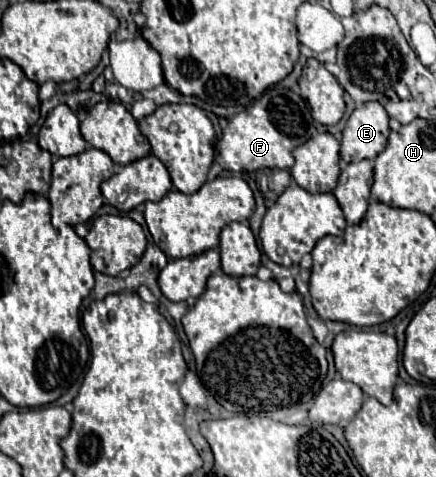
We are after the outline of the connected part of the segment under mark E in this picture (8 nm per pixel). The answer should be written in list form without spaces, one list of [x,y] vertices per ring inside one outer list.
[[[366,102],[356,106],[350,114],[346,128],[342,132],[340,158],[350,162],[360,162],[364,158],[376,158],[388,144],[388,112],[380,102]]]

